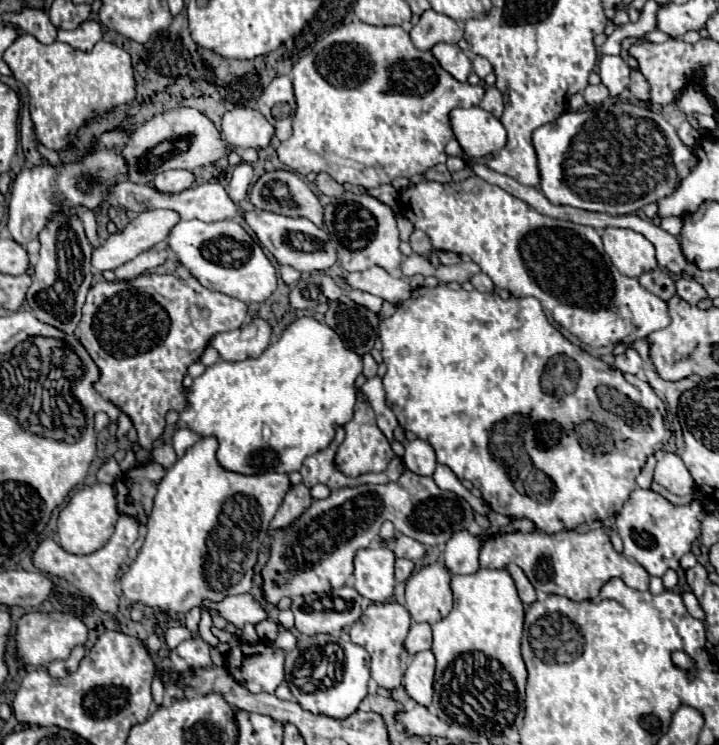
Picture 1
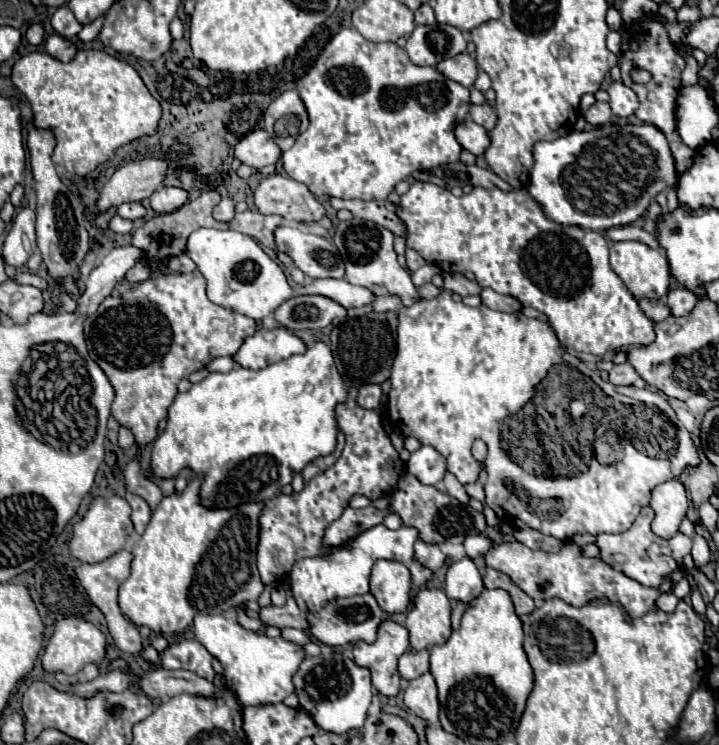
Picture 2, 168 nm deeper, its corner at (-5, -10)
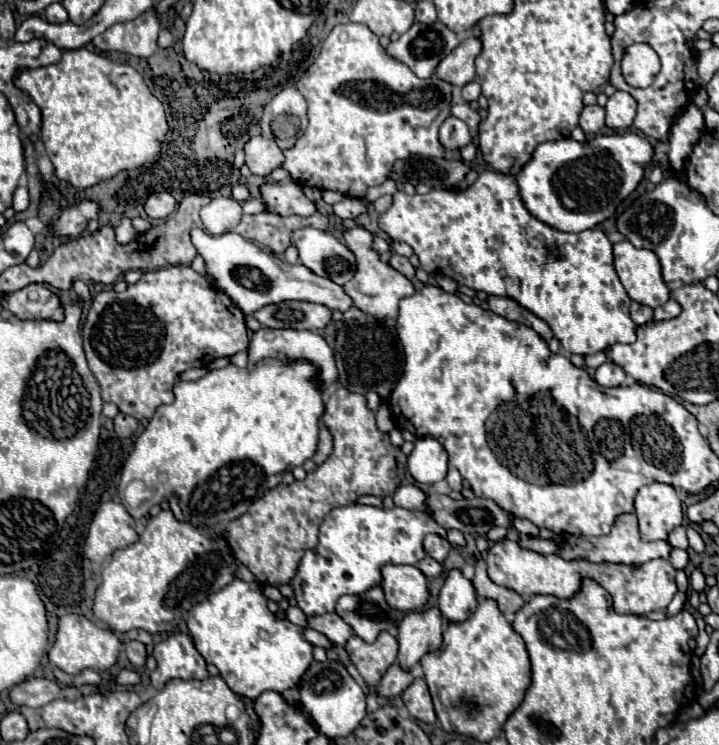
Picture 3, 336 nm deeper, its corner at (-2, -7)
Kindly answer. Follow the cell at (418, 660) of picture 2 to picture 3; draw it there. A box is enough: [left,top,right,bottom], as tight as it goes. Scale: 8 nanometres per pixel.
[379,663,415,697]

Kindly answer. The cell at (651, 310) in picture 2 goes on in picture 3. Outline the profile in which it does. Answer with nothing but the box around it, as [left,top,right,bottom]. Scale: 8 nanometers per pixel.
[631,301,653,325]

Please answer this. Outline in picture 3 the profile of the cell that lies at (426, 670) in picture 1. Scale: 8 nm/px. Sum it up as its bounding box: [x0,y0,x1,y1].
[401,679,437,723]

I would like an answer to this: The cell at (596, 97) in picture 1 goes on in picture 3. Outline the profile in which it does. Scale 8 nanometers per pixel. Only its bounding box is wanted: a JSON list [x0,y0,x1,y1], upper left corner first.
[579,105,605,133]

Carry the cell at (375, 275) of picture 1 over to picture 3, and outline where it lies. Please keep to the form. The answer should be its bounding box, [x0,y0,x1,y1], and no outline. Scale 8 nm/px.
[191,229,351,315]

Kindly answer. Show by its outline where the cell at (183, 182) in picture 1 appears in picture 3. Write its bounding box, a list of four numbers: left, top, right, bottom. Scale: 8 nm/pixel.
[145,191,177,219]

